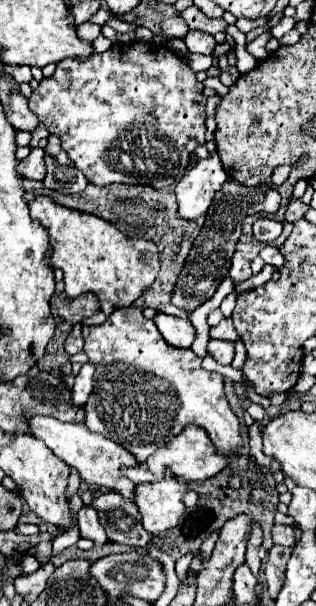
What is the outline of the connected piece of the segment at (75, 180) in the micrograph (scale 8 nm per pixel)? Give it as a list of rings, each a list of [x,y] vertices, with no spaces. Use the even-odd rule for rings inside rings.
[[[49,135],[45,147],[45,163],[47,163],[47,177],[43,185],[47,189],[59,191],[63,195],[81,193],[87,187],[85,175],[71,163],[67,153],[61,149],[61,141],[57,135]]]

